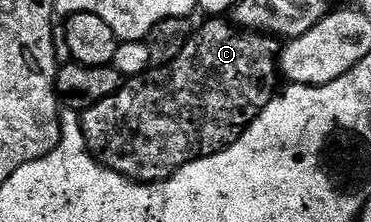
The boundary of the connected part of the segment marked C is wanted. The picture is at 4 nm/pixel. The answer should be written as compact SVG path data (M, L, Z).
M211 17L206 20L202 27L195 29L191 33L188 44L184 44L184 52L176 56L166 66L155 66L139 76L139 78L129 79L112 96L100 100L100 104L92 104L92 108L81 111L82 131L86 137L86 149L98 159L102 165L110 170L115 170L117 174L122 174L129 178L131 182L162 182L166 178L172 177L181 166L188 164L197 158L206 158L210 154L215 154L218 150L224 150L264 109L264 107L276 97L276 91L280 83L280 42L277 37L269 34L256 34L253 30L243 30L221 17Z

